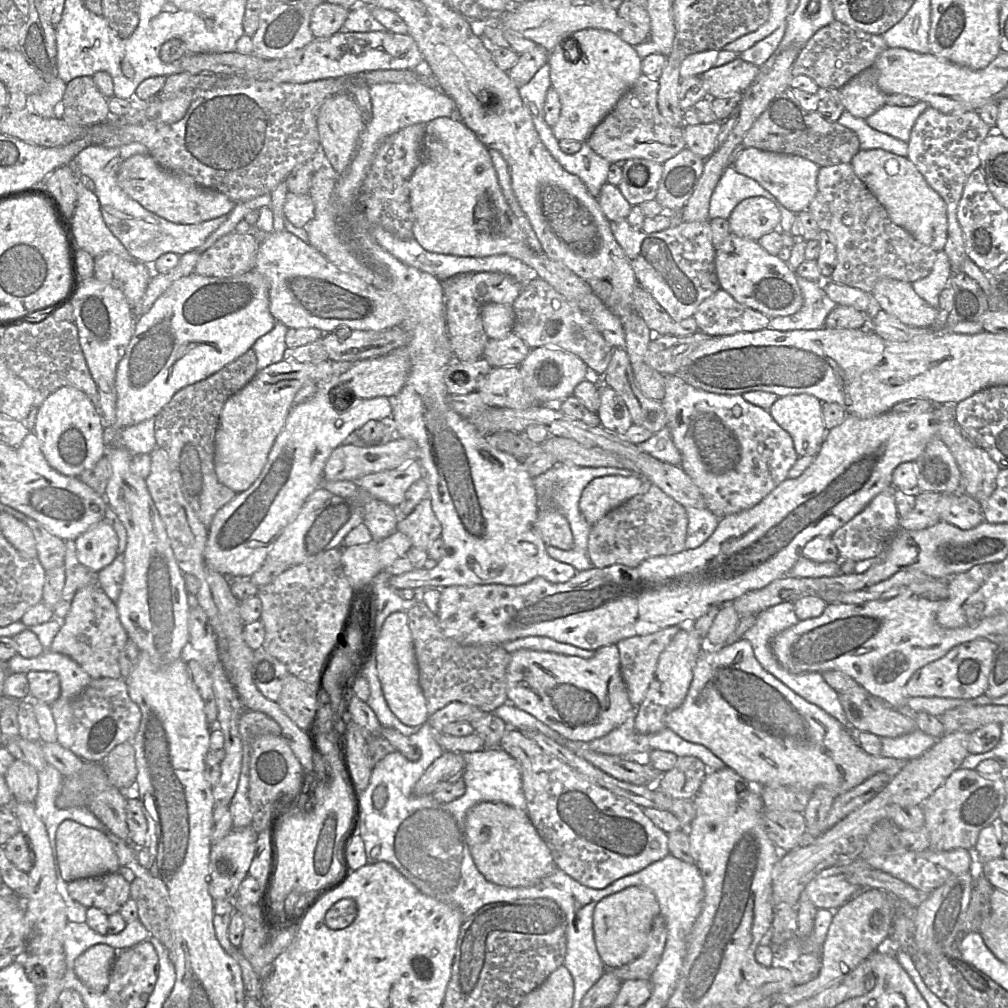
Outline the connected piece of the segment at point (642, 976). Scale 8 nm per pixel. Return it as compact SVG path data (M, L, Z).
M658 914L652 924L645 951L632 962L611 969L622 983L627 980L650 980L663 954L667 939L665 919Z

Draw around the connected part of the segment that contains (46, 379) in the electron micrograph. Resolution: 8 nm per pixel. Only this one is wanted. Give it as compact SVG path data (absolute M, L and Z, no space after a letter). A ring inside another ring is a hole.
M51 316L38 323L24 323L1 332L2 354L8 367L34 390L34 407L39 407L57 389L70 386L84 392L97 411L100 398L88 368L74 322L59 321Z

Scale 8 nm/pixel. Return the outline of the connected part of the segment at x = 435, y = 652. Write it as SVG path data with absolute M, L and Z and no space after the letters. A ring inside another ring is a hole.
M423 602L407 611L419 683L429 716L452 702L460 702L493 713L502 705L514 706L506 692L506 674L511 653L497 644L463 645L447 637L436 614Z

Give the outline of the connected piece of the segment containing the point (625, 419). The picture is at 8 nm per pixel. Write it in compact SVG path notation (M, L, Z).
M602 379L601 384L596 385L599 388L600 397L599 409L597 411L600 425L609 432L623 437L633 424L625 402Z

